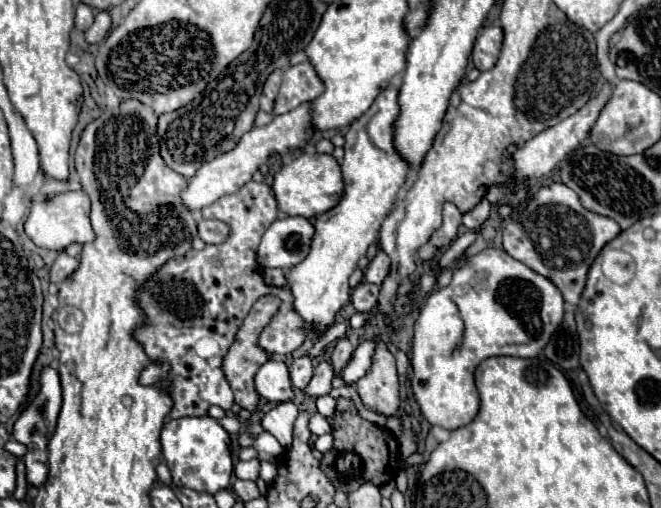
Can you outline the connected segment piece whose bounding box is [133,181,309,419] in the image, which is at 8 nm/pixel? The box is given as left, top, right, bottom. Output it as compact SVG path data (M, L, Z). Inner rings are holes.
M249 181L237 193L217 199L217 203L201 211L203 217L213 217L231 227L229 237L219 245L205 245L193 255L169 259L159 267L145 283L137 287L137 303L143 309L143 325L135 329L135 341L143 345L149 363L141 375L141 385L157 385L167 381L167 393L173 399L171 419L181 417L205 417L211 405L225 411L233 407L233 391L227 389L227 379L221 371L221 361L231 347L237 329L251 311L251 305L263 295L275 295L283 303L273 321L261 331L259 347L269 355L289 355L303 345L309 335L309 327L293 315L289 303L293 301L287 287L269 287L261 277L257 265L257 247L265 225L279 217L277 201L267 183ZM201 339L213 339L219 345L217 355L203 359L197 355L195 345Z

